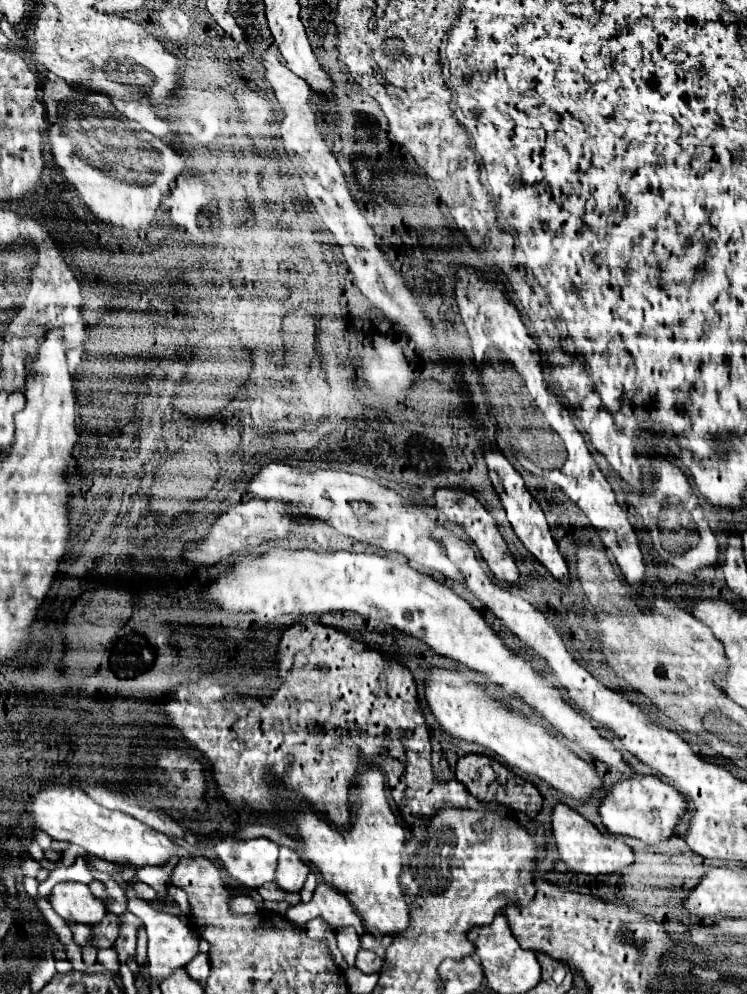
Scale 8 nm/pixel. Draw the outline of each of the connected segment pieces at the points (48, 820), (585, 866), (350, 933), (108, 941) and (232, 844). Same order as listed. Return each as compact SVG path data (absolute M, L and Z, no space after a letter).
M48 784L32 800L30 814L38 830L46 832L54 840L64 840L82 846L88 854L110 862L128 862L130 866L160 866L170 860L170 848L176 848L174 840L160 834L140 820L122 814L118 810L108 810L88 798L78 786Z
M558 804L552 814L552 830L558 844L558 852L562 862L578 874L614 874L634 862L634 852L622 838L612 834L600 834L594 824L584 820L578 812L570 810L568 806Z
M342 928L340 932L336 932L336 940L338 940L338 948L340 948L344 960L348 962L348 966L354 966L356 952L360 950L360 938L358 938L356 930L354 928Z
M106 914L104 920L92 928L94 946L96 946L96 948L112 948L114 942L116 942L116 938L118 938L118 932L120 932L118 916Z
M222 840L212 850L244 890L258 890L262 884L274 880L278 846L272 840Z

